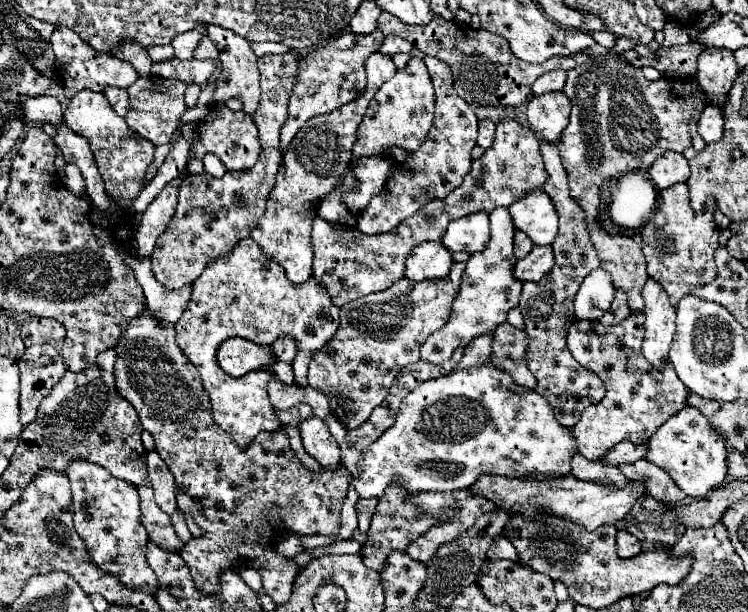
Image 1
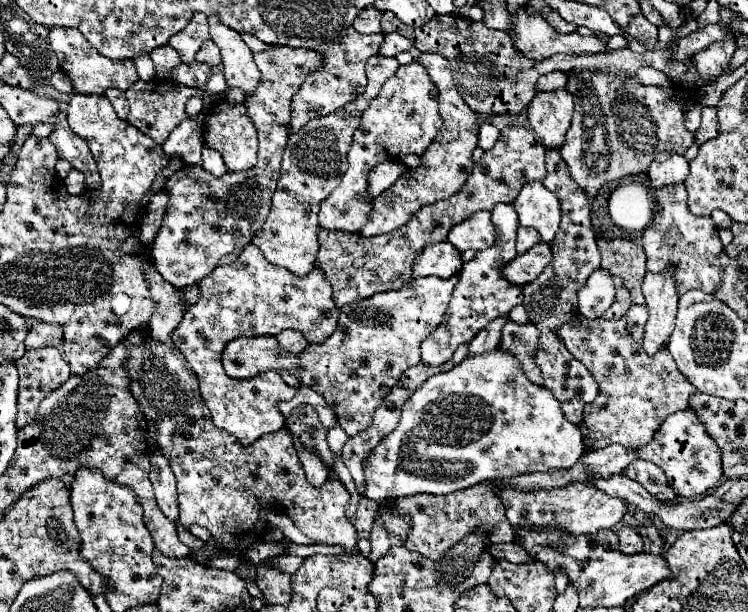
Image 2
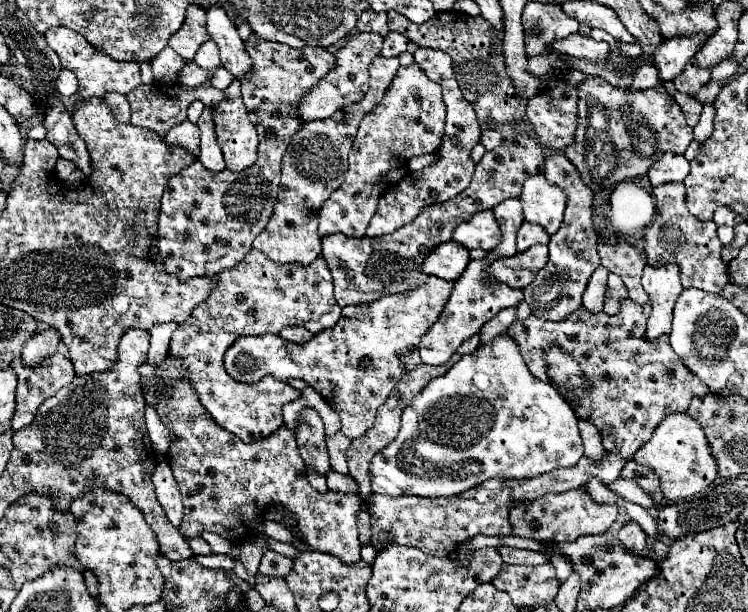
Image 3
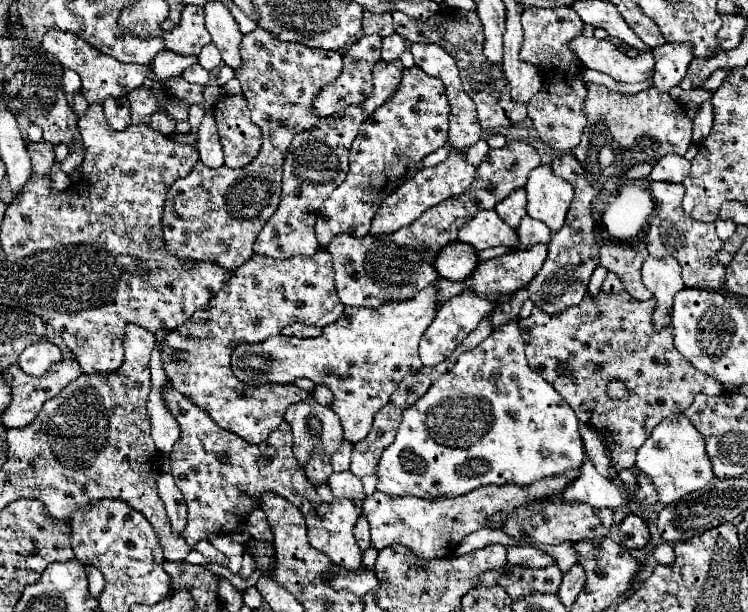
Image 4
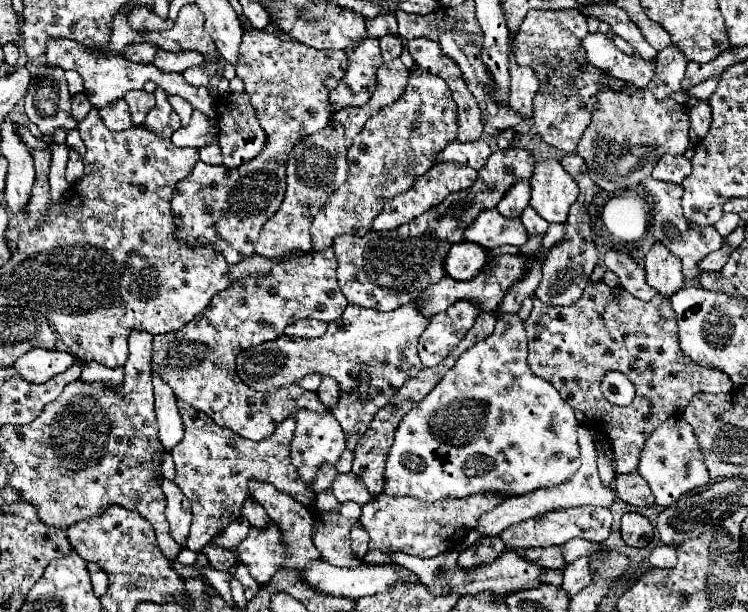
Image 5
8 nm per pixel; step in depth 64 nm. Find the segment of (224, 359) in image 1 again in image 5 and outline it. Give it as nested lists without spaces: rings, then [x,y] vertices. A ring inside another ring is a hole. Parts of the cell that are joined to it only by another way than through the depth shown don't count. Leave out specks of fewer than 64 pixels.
[[[408,302],[392,312],[378,312],[378,310],[368,310],[368,308],[360,308],[360,306],[346,306],[346,310],[342,312],[342,318],[334,320],[328,324],[328,330],[324,336],[320,338],[290,338],[290,336],[278,336],[272,342],[264,342],[260,346],[252,346],[242,350],[236,356],[236,374],[238,378],[260,392],[270,392],[288,384],[298,382],[300,378],[304,378],[306,374],[320,374],[320,376],[332,376],[338,384],[340,384],[340,400],[331,412],[336,416],[336,420],[340,422],[342,430],[346,432],[346,436],[350,434],[358,434],[362,436],[372,418],[376,416],[376,412],[388,404],[388,400],[398,392],[398,388],[408,380],[414,378],[418,374],[418,370],[422,368],[416,346],[418,346],[418,338],[420,334],[426,330],[430,318],[420,316],[420,310],[416,308],[416,302]],[[360,370],[366,370],[368,374],[368,394],[362,396],[358,386],[360,386]]]

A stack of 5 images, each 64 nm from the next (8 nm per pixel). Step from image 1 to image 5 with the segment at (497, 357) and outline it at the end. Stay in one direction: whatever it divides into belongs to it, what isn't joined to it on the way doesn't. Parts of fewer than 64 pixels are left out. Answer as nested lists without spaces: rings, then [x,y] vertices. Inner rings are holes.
[[[590,282],[582,298],[566,308],[550,308],[534,300],[524,330],[528,338],[528,366],[560,392],[574,408],[580,424],[606,436],[614,450],[616,474],[638,468],[640,452],[648,436],[666,418],[680,414],[694,394],[728,392],[728,384],[732,384],[724,372],[700,368],[680,350],[676,316],[670,300],[660,294],[642,302],[624,288]],[[612,370],[632,380],[636,396],[630,406],[614,405],[602,396],[602,376]]]

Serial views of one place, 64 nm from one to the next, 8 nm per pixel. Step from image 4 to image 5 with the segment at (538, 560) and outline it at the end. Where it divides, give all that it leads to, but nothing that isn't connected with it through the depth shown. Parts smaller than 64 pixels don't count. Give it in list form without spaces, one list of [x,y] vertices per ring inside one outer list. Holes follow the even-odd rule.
[[[550,546],[550,548],[526,548],[526,550],[516,550],[522,556],[528,556],[528,560],[536,560],[542,568],[564,568],[564,560],[560,554],[560,546]]]

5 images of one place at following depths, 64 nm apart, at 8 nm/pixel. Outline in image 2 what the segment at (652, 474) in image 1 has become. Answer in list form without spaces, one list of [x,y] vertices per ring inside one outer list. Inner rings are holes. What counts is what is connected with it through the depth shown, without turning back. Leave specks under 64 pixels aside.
[[[634,460],[624,470],[624,476],[628,476],[630,480],[636,480],[638,484],[642,484],[660,502],[676,500],[676,494],[672,492],[672,488],[668,488],[668,480],[664,480],[664,472],[656,464],[652,464],[652,462]]]

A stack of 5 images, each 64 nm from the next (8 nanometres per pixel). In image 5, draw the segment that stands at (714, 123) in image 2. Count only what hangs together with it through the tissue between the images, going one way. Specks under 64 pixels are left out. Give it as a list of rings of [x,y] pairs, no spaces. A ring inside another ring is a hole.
[[[698,102],[694,108],[690,108],[690,140],[694,144],[708,134],[710,122],[712,122],[712,116],[710,116],[708,102]]]

